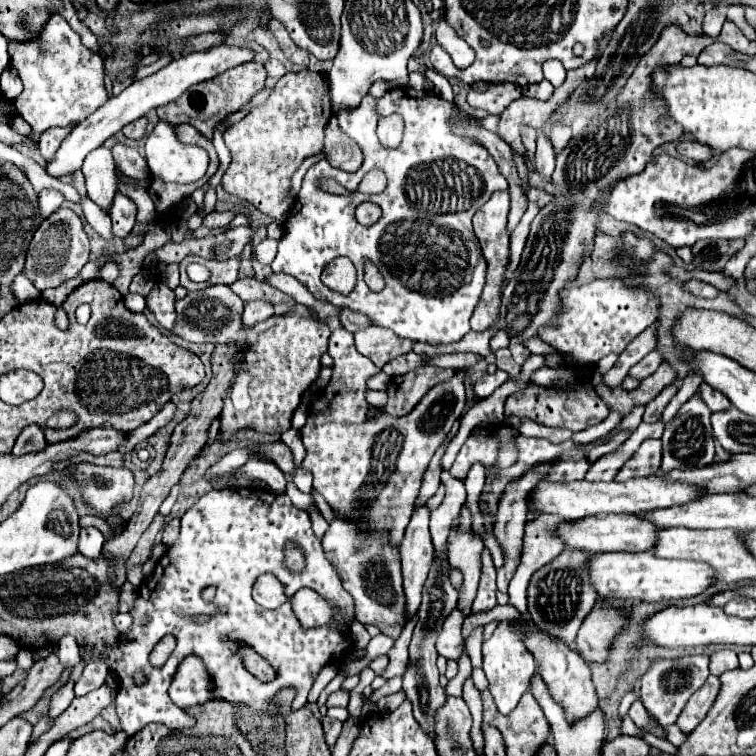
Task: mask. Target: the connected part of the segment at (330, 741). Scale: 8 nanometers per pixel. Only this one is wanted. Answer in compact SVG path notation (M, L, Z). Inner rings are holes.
M323 717L321 723L323 723L323 733L325 733L325 743L329 747L333 747L337 737L339 737L339 733L341 733L341 725L343 723L337 721L337 719L331 719L331 717Z

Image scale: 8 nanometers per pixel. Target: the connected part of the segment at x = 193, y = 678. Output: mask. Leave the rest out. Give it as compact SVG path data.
M189 655L177 669L173 683L169 687L171 701L185 709L199 703L205 703L211 699L213 681L209 681L209 675L205 673L205 667L201 665L201 659L195 655Z

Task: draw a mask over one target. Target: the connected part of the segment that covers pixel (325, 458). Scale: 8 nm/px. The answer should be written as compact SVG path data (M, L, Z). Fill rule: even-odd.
M337 329L331 333L329 339L329 355L333 357L333 377L317 403L311 405L307 423L301 429L301 439L307 449L307 457L301 463L303 469L313 473L313 487L327 499L327 503L343 517L365 523L369 521L371 529L381 529L381 527L391 527L391 541L393 545L401 543L403 531L409 523L409 517L413 513L413 501L419 493L423 473L435 455L437 447L443 443L445 433L449 433L453 421L463 415L465 409L465 373L467 369L457 369L455 375L445 381L435 385L423 399L421 403L413 409L413 413L405 417L389 417L387 413L377 415L375 419L367 419L367 401L365 401L365 391L367 391L367 379L373 377L379 367L363 357L355 345L353 345L353 333L347 329Z

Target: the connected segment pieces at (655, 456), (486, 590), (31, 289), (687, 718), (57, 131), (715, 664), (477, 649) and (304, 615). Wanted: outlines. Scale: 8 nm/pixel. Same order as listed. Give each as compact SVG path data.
M645 439L633 457L619 469L615 481L627 481L631 477L649 477L659 471L661 465L661 439Z
M485 547L485 549L481 551L481 581L479 581L477 597L475 597L475 601L473 601L471 611L473 611L473 613L479 613L479 611L489 611L489 609L493 609L493 607L497 605L495 593L497 593L497 587L495 587L495 567L493 567L491 553L489 553L489 549Z
M23 274L15 277L11 285L11 291L16 296L19 304L37 299L41 296L41 293Z
M709 675L709 679L705 681L705 685L701 685L701 689L697 689L697 693L693 693L693 697L685 705L681 717L677 719L677 727L683 733L691 733L699 725L699 721L705 717L705 713L713 705L719 687L721 687L719 679L713 677L713 675Z
M76 124L67 127L47 129L47 131L41 135L41 139L39 139L39 149L41 149L41 155L43 155L43 159L45 159L45 161L53 159L55 151L59 149L61 141L65 139L65 135L68 135L75 126Z
M717 649L709 655L711 663L709 663L709 671L713 675L723 675L725 671L731 671L731 669L737 669L739 663L737 663L737 653L733 649Z
M483 627L476 628L465 640L465 646L473 668L482 667Z
M311 589L297 591L297 595L293 595L293 607L305 627L325 625L333 619L333 609L329 609L329 605L325 605L325 601L321 601L321 597L317 597Z

